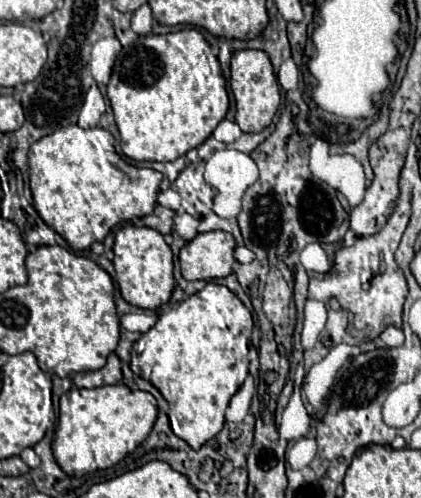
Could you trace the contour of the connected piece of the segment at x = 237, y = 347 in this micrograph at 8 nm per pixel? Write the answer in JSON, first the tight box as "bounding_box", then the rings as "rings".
{"bounding_box":[130,282,253,450],"rings":[[[209,282],[203,290],[183,300],[177,308],[159,316],[157,324],[145,332],[131,350],[130,368],[132,372],[149,380],[169,402],[168,418],[173,433],[183,438],[193,450],[199,450],[205,442],[215,438],[225,422],[225,408],[231,396],[239,390],[247,378],[249,368],[249,338],[253,330],[251,312],[243,302],[221,284]]]}

